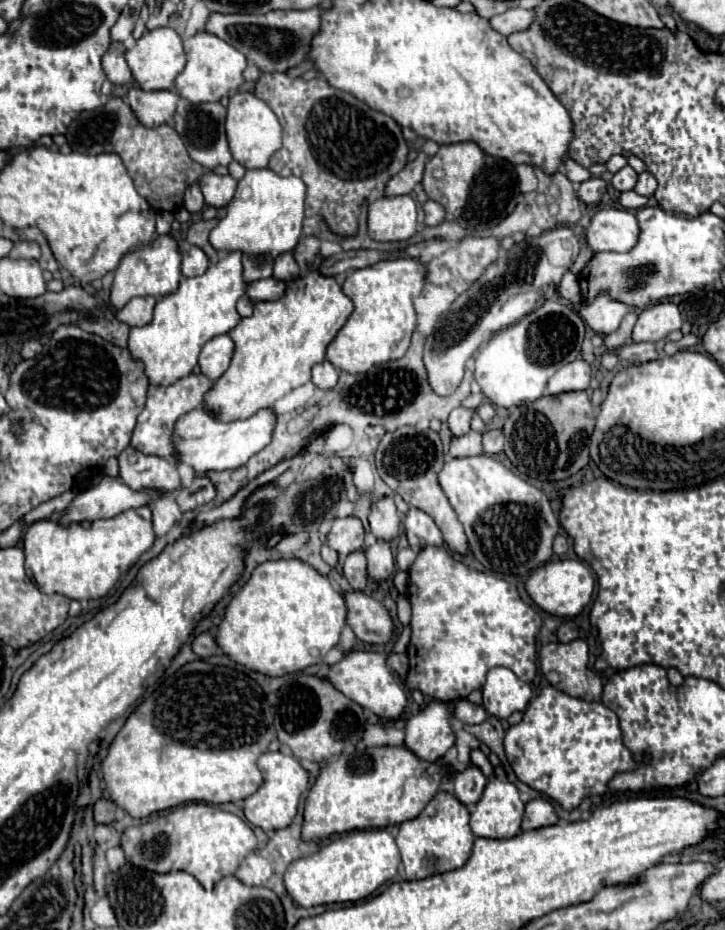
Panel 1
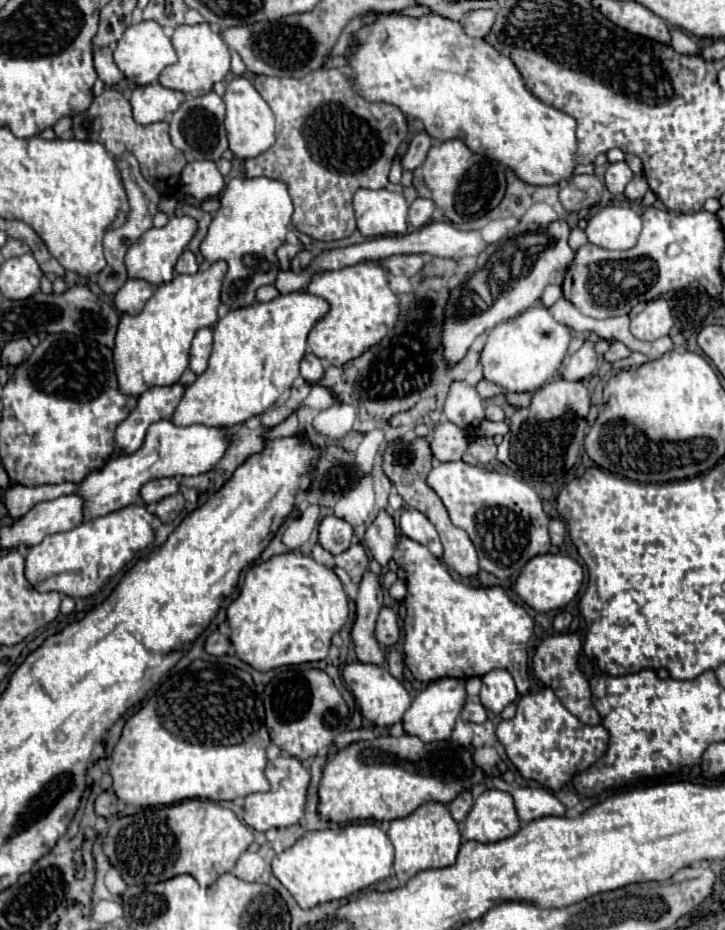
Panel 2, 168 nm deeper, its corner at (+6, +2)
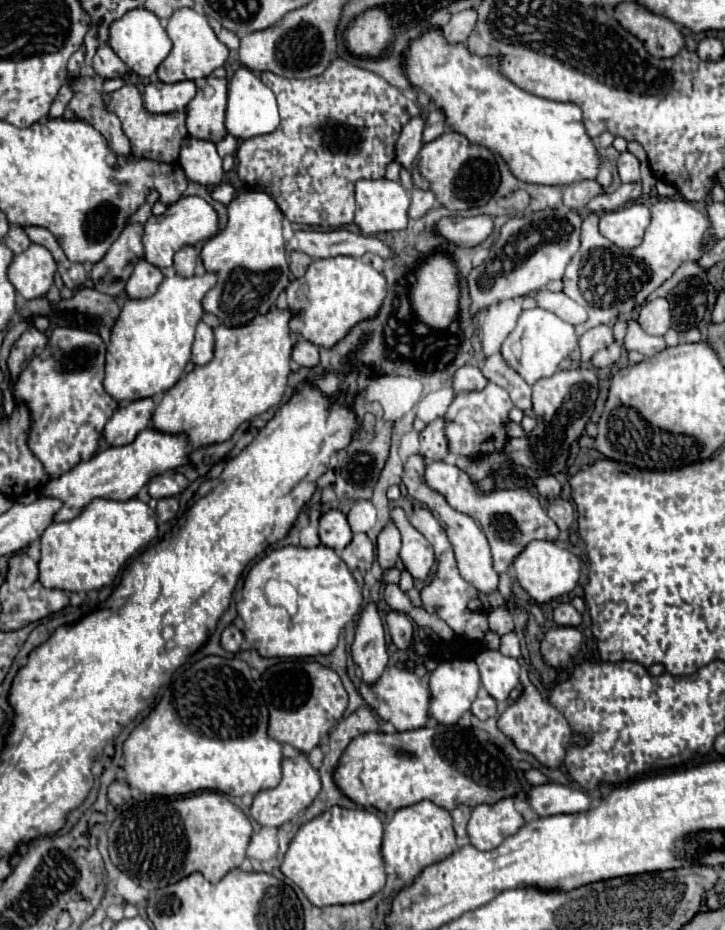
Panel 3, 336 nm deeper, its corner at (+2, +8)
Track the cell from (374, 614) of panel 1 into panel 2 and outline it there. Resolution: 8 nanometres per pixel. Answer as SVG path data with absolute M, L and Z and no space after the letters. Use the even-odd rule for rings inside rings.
M382 608L378 622L376 622L376 640L382 646L394 646L400 640L398 616L392 608Z

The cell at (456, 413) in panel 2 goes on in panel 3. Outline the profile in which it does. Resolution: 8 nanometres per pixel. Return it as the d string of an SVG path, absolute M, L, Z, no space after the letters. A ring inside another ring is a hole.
M462 366L458 372L454 372L454 396L462 392L478 392L484 390L488 380L482 376L480 368L476 366Z

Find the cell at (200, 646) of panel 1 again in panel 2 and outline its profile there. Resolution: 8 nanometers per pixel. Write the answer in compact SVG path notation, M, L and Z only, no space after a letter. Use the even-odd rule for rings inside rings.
M214 632L214 634L208 636L204 648L206 648L206 652L212 654L212 656L224 656L224 654L228 654L228 650L230 650L230 640L228 640L228 636L224 636L224 634L220 634L220 632Z

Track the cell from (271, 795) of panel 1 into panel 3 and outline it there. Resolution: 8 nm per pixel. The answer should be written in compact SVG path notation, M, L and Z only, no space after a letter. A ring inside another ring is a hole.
M300 754L298 758L284 758L282 760L282 780L280 780L280 784L276 788L270 788L270 790L260 790L254 796L250 816L260 826L278 828L280 824L290 822L298 812L306 810L314 802L318 792L320 792L320 774L318 774L316 768L312 768L306 754Z

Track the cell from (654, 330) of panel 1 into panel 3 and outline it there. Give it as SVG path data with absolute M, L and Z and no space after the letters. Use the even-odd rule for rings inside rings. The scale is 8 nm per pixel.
M656 298L640 308L638 324L648 334L664 336L666 330L670 328L670 320L672 320L672 314L670 314L670 304L666 298Z

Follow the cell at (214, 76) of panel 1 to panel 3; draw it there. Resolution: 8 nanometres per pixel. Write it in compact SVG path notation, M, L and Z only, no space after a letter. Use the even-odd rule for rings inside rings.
M182 8L182 10L174 12L174 16L170 16L166 30L168 30L168 36L170 36L174 48L156 72L160 82L174 84L174 82L182 82L182 80L208 78L212 74L212 70L226 64L230 50L216 38L216 34L204 14L198 14L192 8Z

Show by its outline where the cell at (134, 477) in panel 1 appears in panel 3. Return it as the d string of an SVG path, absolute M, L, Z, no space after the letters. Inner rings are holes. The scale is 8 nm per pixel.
M164 472L150 480L148 484L148 494L152 498L168 498L168 496L178 496L184 488L188 486L188 478L180 472Z

